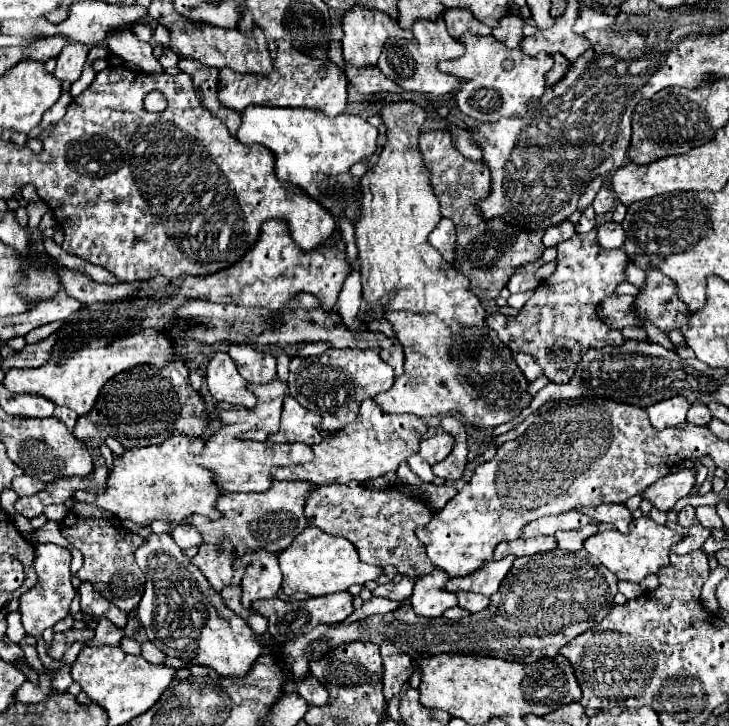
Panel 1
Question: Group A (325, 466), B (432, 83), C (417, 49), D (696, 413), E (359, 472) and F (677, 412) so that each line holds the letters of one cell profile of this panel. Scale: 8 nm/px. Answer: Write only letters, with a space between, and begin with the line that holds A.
A E
B C
D
F

